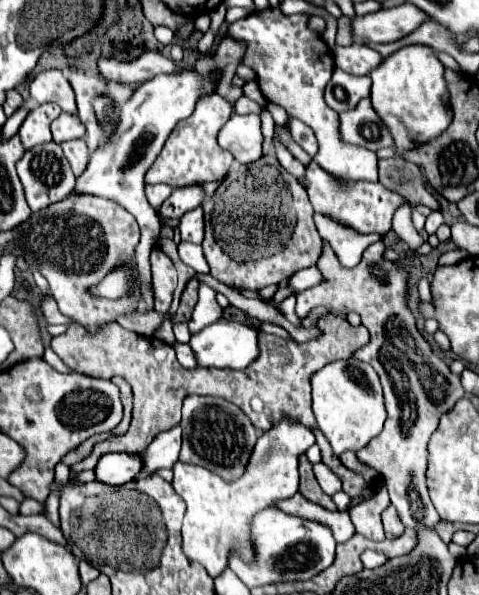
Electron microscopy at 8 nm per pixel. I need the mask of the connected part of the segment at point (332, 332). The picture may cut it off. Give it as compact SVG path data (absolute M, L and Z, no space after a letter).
M326 314L324 318L320 318L318 328L322 330L322 336L306 344L260 332L258 360L252 362L244 372L236 372L216 368L182 368L176 360L176 352L172 346L158 342L156 338L134 334L116 322L108 324L98 334L88 334L82 326L70 324L66 334L52 338L52 350L62 358L62 362L70 370L94 378L102 378L102 374L106 378L122 376L132 386L134 394L134 410L128 432L98 442L88 458L72 466L72 474L80 470L94 470L100 456L108 452L142 454L158 432L170 430L180 422L182 400L190 394L210 394L226 398L228 402L240 406L260 432L266 432L284 414L302 422L304 426L316 426L310 400L310 374L320 370L328 362L350 358L352 352L370 342L370 332L366 332L366 326L350 326L346 318L334 314Z

